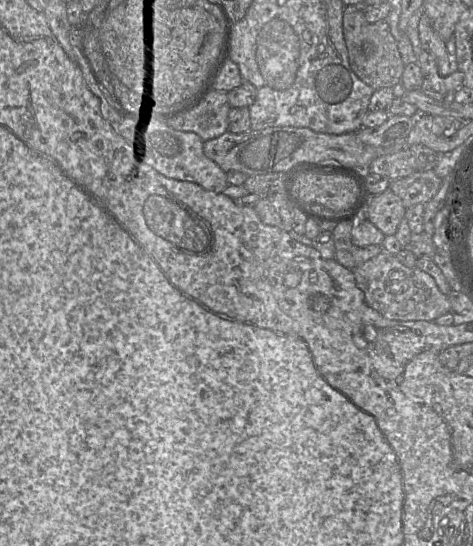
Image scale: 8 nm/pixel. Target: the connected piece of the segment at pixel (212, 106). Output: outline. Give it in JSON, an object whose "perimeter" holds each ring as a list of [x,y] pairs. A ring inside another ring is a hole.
{"perimeter":[[[212,91],[197,108],[170,118],[170,125],[181,131],[194,132],[204,142],[218,138],[228,131],[231,106],[227,93]]]}

